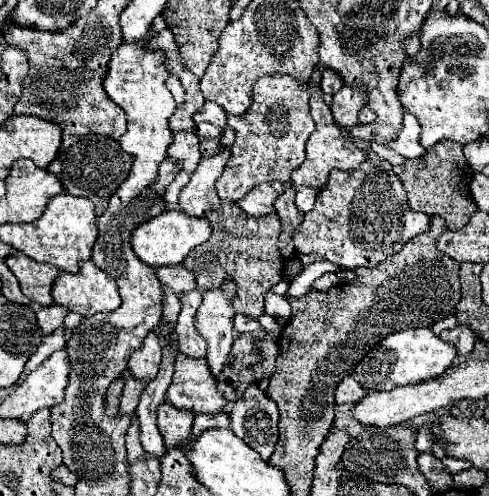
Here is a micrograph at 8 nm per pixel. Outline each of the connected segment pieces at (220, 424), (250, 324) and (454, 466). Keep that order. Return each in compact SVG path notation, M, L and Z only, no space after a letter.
M216 412L216 414L196 414L194 418L194 430L192 434L198 436L202 428L226 428L230 426L230 416L226 412Z
M242 314L234 316L234 332L244 334L244 332L254 332L258 328L260 328L258 320L248 320L248 316L242 316Z
M442 458L442 464L444 464L444 468L446 468L450 474L458 474L460 470L472 468L468 462L462 462L462 460L454 460L454 458Z

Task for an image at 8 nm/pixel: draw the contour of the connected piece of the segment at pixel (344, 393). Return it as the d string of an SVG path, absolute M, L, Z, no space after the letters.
M346 376L340 386L336 388L336 404L344 404L344 402L360 402L366 396L366 392L362 390L362 386L352 378Z

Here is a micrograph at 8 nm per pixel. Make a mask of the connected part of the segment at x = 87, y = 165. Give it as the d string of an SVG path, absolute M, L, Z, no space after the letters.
M86 134L86 136L62 136L60 150L56 154L56 160L48 164L48 172L54 176L60 176L60 182L64 186L64 192L72 196L84 196L94 202L96 216L104 214L108 208L108 200L118 190L118 186L126 180L130 168L132 168L134 156L124 152L118 144L118 140L110 136L100 134Z

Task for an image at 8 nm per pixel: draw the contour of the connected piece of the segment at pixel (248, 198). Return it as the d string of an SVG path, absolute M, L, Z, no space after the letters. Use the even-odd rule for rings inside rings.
M263 183L252 188L242 200L238 200L238 208L246 212L248 216L268 216L274 214L274 202L278 194L270 183ZM248 204L248 206L246 206Z

